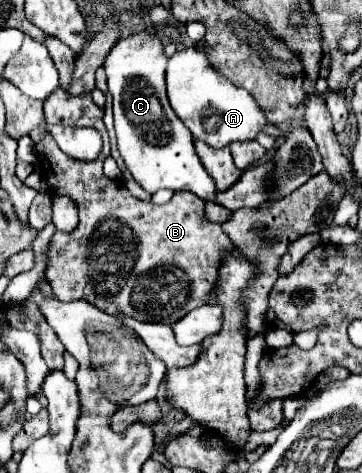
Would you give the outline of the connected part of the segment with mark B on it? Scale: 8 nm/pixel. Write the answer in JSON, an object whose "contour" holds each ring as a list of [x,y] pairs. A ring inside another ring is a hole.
{"contour":[[[56,89],[44,101],[43,110],[46,123],[94,127],[102,135],[102,141],[104,141],[102,153],[98,155],[98,165],[82,165],[70,159],[68,155],[64,155],[58,149],[58,145],[52,141],[50,133],[46,133],[44,129],[34,129],[30,133],[48,189],[58,195],[68,195],[76,203],[78,213],[80,213],[80,227],[76,227],[72,233],[64,233],[64,235],[58,233],[58,239],[50,241],[50,261],[48,261],[46,279],[52,285],[52,293],[60,301],[86,299],[98,309],[102,309],[104,313],[112,313],[112,315],[126,313],[128,317],[134,317],[138,321],[158,321],[166,325],[172,325],[174,321],[190,313],[192,309],[204,305],[208,291],[212,289],[212,283],[218,277],[220,251],[230,249],[232,245],[232,241],[222,231],[222,227],[218,223],[208,221],[202,215],[204,203],[190,191],[178,191],[166,205],[152,207],[152,203],[134,199],[122,181],[106,177],[102,171],[102,163],[110,155],[110,143],[108,143],[108,133],[102,121],[104,111],[98,105],[94,105],[88,93],[82,97],[70,97],[62,89]]]}

